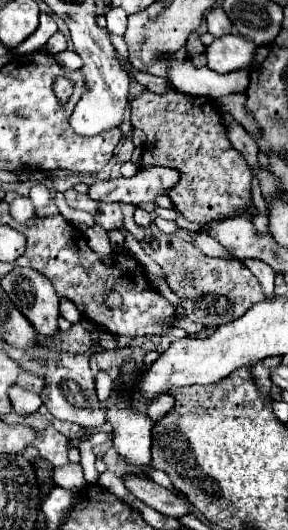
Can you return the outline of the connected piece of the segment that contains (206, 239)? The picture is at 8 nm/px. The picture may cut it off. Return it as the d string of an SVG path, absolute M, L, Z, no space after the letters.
M197 231L197 233L195 233L195 247L201 249L203 253L211 255L211 257L225 257L225 259L231 259L231 255L225 253L223 247L221 247L215 239L211 239L209 235L205 235L203 231Z

